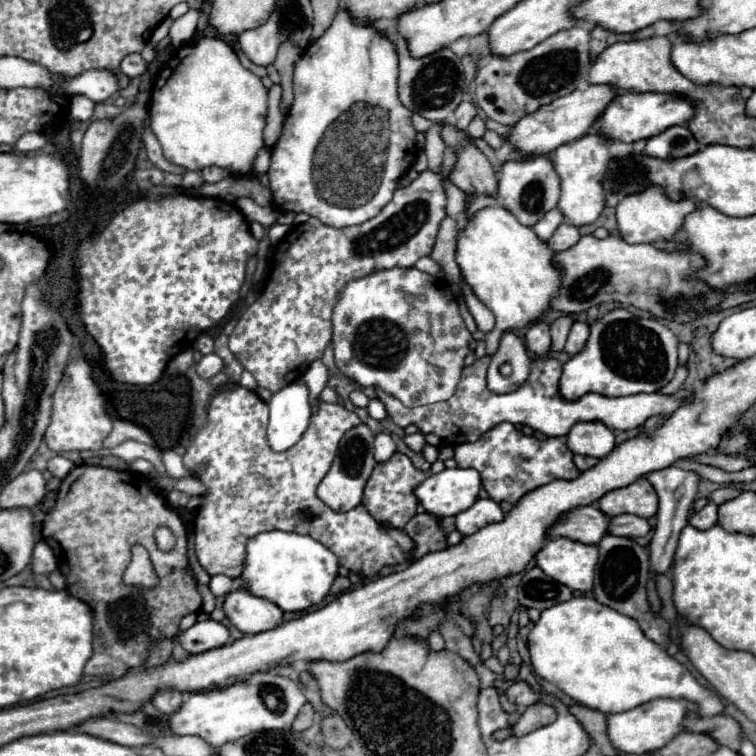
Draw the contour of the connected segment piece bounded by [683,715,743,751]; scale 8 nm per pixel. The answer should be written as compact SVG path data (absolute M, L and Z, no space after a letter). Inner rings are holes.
M717 715L717 717L709 717L709 719L701 719L701 717L689 717L683 721L685 731L691 733L707 733L709 737L715 739L715 743L725 745L733 751L739 751L741 745L741 727L735 719L731 719L729 715Z

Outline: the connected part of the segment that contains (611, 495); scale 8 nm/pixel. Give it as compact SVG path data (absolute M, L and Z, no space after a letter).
M645 477L623 489L609 491L597 501L599 509L609 517L631 513L643 519L651 519L657 513L657 503L657 493Z

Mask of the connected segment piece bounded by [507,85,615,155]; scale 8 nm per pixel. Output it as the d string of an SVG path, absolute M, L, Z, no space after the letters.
M589 85L585 91L575 89L567 97L559 97L559 101L553 101L551 105L543 105L543 109L537 109L535 113L523 117L523 121L515 123L507 143L525 155L551 153L559 145L587 135L613 99L615 99L615 91L611 89L611 85Z

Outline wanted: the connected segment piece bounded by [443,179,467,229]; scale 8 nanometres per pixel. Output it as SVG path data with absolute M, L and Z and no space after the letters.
M443 179L443 187L445 187L445 195L447 195L447 215L457 219L459 227L463 229L467 223L467 215L465 215L465 193L461 189L457 189L451 181Z

